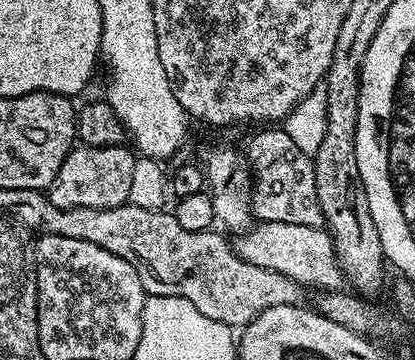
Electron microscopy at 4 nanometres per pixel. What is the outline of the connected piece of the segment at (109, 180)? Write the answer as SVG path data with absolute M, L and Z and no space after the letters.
M75 145L70 155L64 160L64 164L60 164L60 172L50 185L48 196L52 204L60 208L100 208L103 210L127 205L135 159L135 151L125 145Z

